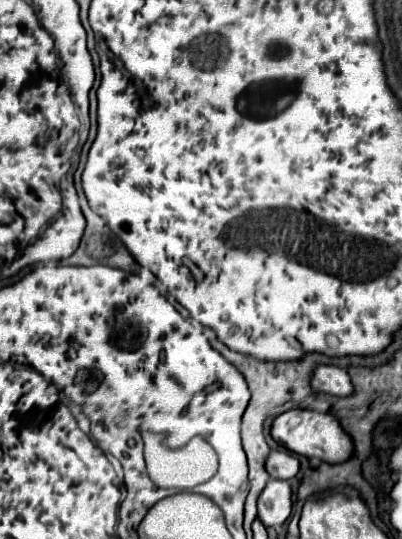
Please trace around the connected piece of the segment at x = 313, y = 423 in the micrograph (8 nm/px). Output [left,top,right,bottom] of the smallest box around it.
[270,409,354,463]

